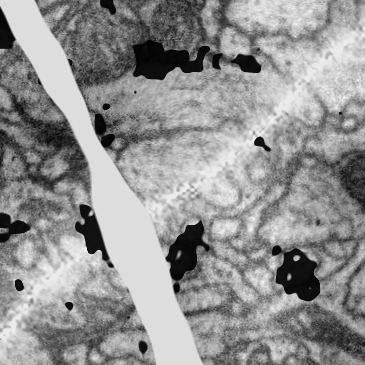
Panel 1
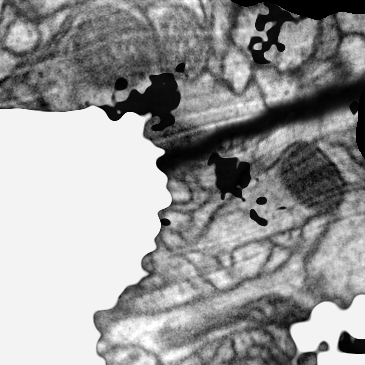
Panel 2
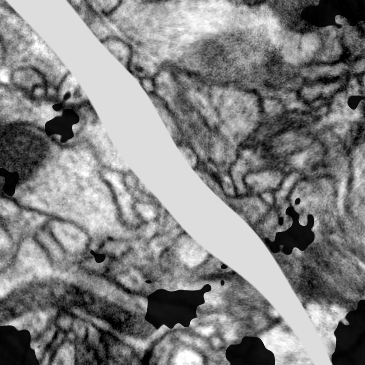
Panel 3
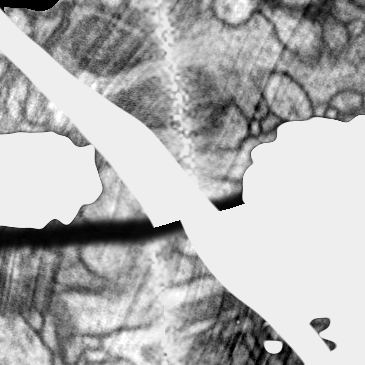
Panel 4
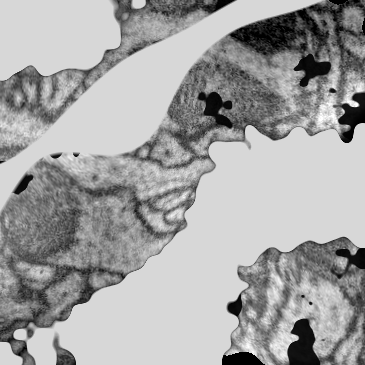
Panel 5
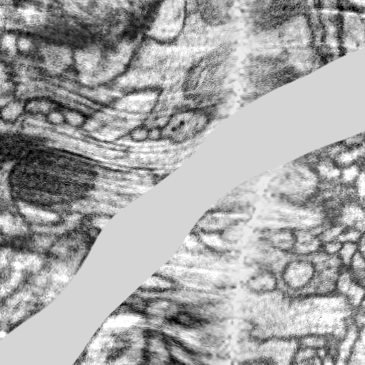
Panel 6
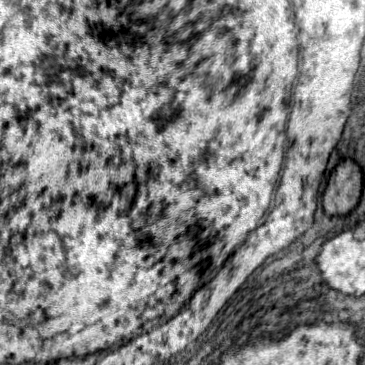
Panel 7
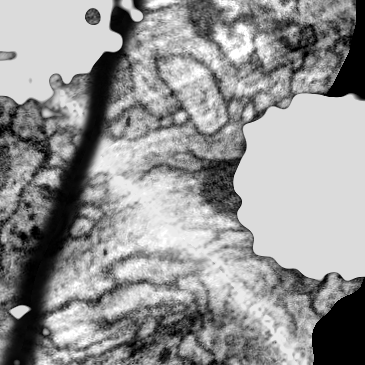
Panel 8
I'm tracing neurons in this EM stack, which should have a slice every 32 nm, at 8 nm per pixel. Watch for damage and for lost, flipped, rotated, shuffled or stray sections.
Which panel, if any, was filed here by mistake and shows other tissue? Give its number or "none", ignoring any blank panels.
7

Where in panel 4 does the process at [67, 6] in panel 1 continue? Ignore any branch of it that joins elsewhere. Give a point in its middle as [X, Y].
[45, 25]

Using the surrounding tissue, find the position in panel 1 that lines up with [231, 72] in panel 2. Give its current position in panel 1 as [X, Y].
[227, 46]

